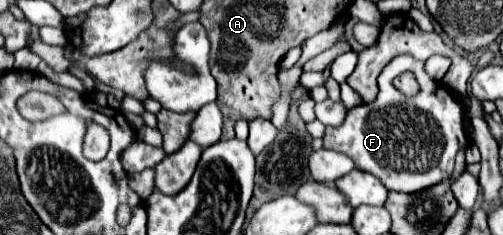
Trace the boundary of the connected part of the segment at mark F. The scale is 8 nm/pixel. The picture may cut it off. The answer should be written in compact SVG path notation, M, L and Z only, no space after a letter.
M422 62L412 64L412 72L420 84L418 96L378 96L372 104L348 110L346 120L340 126L328 126L324 134L324 148L344 152L358 170L374 174L388 190L406 194L448 180L456 152L468 144L462 106L446 104L446 88L424 72Z

